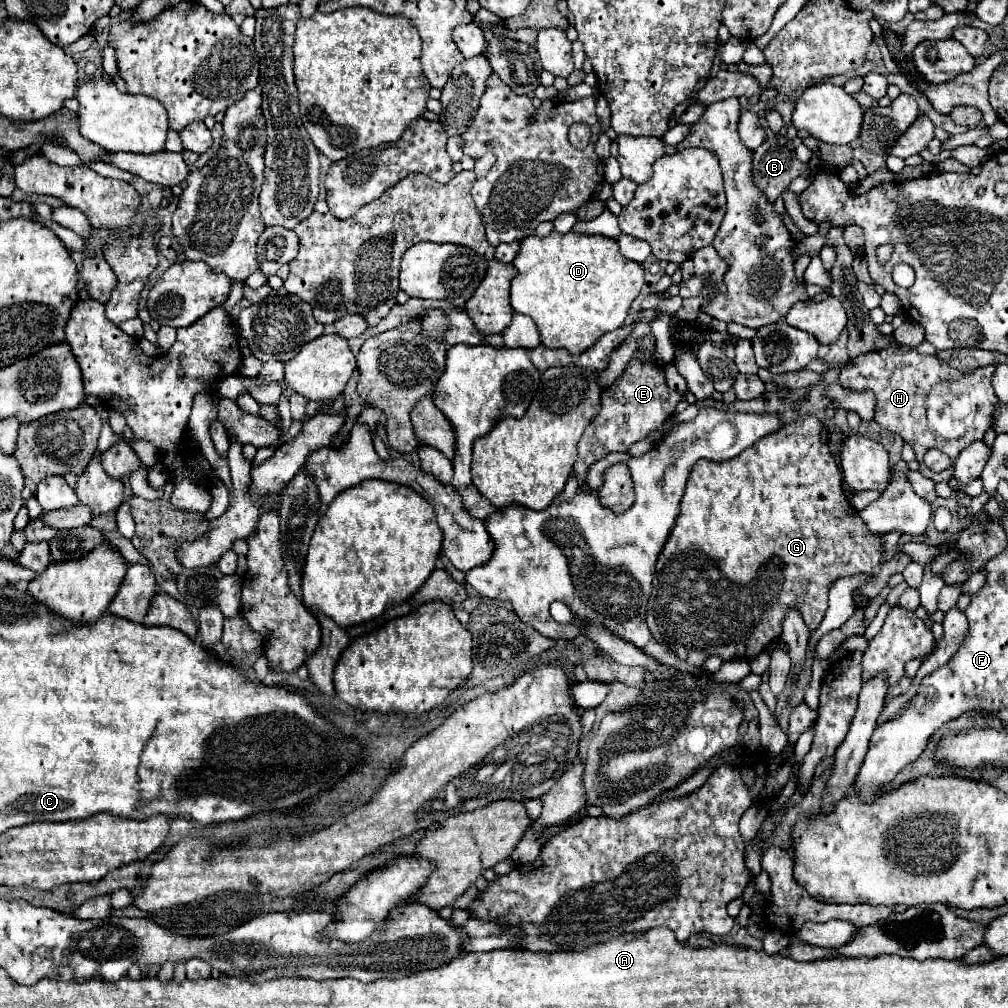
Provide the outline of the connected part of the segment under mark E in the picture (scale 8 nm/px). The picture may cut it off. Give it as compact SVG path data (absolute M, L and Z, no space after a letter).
M633 360L629 368L601 392L601 412L591 420L579 440L579 458L573 466L573 474L579 478L579 486L585 484L585 474L591 464L611 452L629 452L633 442L643 440L669 416L675 414L675 406L679 400L681 394L667 388L659 362Z

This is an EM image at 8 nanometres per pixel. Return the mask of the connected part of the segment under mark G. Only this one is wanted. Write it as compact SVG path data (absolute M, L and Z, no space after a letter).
M803 416L791 424L785 424L779 432L769 434L761 438L757 444L747 448L747 452L739 454L733 460L727 462L711 462L711 460L699 460L695 468L689 474L689 482L685 488L685 496L681 502L681 514L677 518L675 528L671 530L671 536L657 560L657 572L653 578L653 592L647 606L647 626L651 634L667 644L681 660L685 660L691 666L703 666L705 658L719 656L723 662L727 660L751 660L759 652L763 652L769 644L773 644L775 638L781 634L781 620L789 608L797 608L803 614L805 624L809 630L819 628L825 612L827 612L827 592L829 586L845 576L855 574L867 574L871 572L883 558L883 540L881 534L869 532L869 528L859 520L857 510L847 502L843 488L841 488L841 470L835 462L835 458L829 454L827 446L821 442L823 422L817 416Z

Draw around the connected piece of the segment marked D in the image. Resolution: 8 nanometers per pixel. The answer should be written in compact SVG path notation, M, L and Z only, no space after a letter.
M599 234L529 236L521 242L513 266L519 270L511 282L513 310L533 318L547 348L565 348L571 356L579 356L599 336L623 326L627 310L643 286L641 264L621 256L617 240Z

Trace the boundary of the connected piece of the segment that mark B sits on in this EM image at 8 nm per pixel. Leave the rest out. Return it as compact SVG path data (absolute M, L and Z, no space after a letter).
M785 132L769 134L753 152L753 180L769 200L777 200L789 184L807 170L795 156L795 146Z

